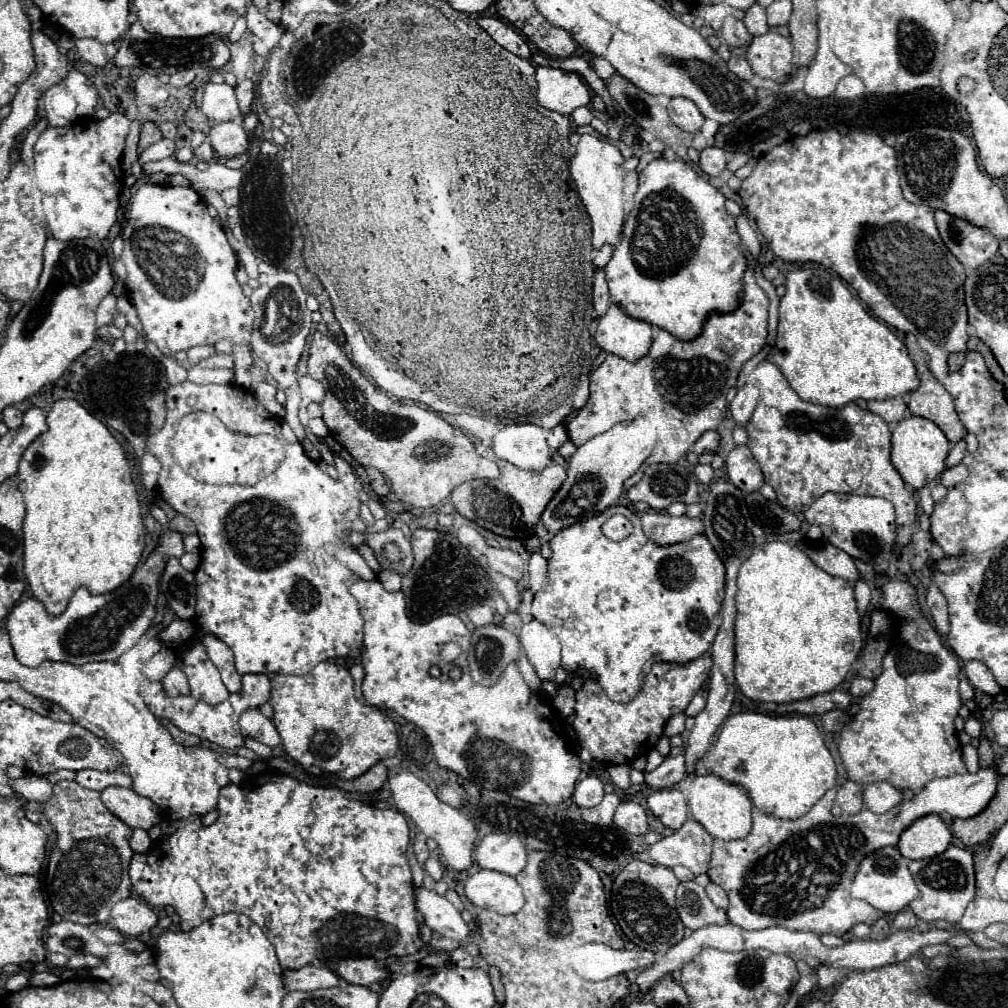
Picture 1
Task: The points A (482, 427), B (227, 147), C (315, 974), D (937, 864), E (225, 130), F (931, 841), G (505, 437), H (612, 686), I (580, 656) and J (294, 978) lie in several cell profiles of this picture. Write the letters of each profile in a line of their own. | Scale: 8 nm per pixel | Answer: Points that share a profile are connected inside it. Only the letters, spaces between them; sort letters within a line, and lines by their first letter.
A
B E
C J
D
F
G
H I

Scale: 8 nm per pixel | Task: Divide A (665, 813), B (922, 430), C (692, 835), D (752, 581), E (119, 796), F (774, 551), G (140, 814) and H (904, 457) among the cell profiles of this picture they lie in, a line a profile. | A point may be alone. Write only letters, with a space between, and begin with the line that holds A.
A
B H
C
D F
E G

